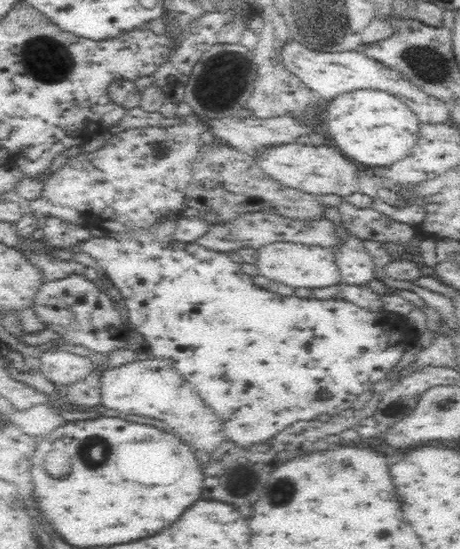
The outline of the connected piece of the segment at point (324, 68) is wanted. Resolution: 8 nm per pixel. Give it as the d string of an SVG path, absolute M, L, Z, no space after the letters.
M289 37L279 53L286 70L306 84L322 102L324 99L334 99L338 95L342 95L346 91L354 91L354 89L388 91L388 85L390 85L390 93L392 91L396 93L396 91L404 89L406 85L410 85L410 81L402 73L388 69L388 67L382 66L382 63L366 56L362 47L342 48L340 51L332 52L325 49L310 48L301 40Z

